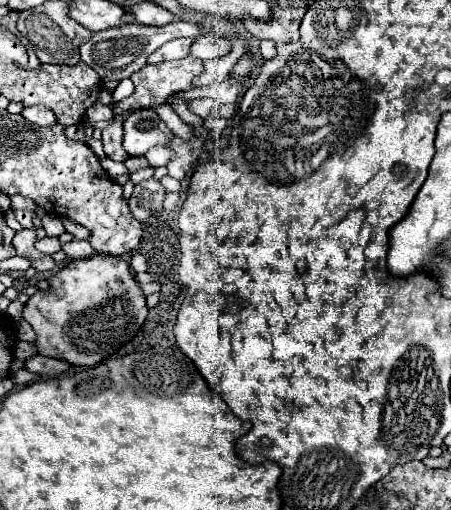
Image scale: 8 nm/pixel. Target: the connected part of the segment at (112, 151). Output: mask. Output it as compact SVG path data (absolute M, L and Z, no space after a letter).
M120 119L102 131L102 143L104 143L104 153L112 161L126 161L128 159L128 155L122 147L122 121Z

